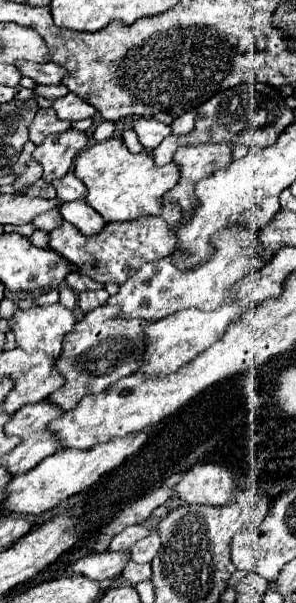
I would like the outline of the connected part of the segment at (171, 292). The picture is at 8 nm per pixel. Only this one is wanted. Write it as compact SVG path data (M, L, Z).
M236 225L222 229L222 233L216 233L214 247L216 247L216 253L212 255L212 259L194 271L176 269L176 265L168 257L142 265L126 283L120 285L120 291L116 295L110 295L108 305L118 305L120 317L124 319L138 317L150 323L190 307L196 307L200 311L212 311L220 307L224 303L224 293L234 283L242 281L242 277L248 275L250 267L262 267L264 261L256 255L258 251L256 235Z

